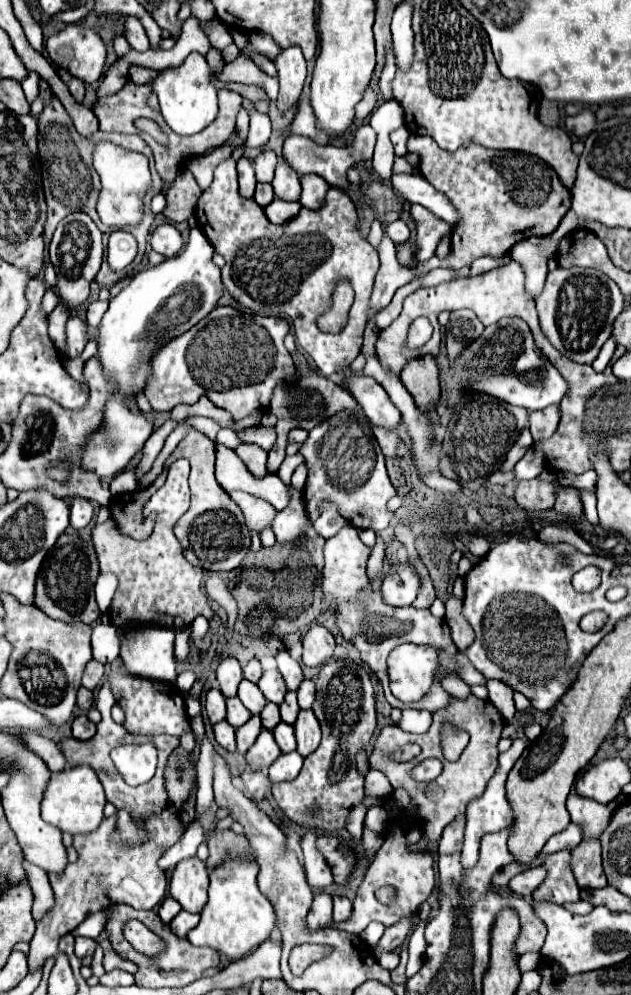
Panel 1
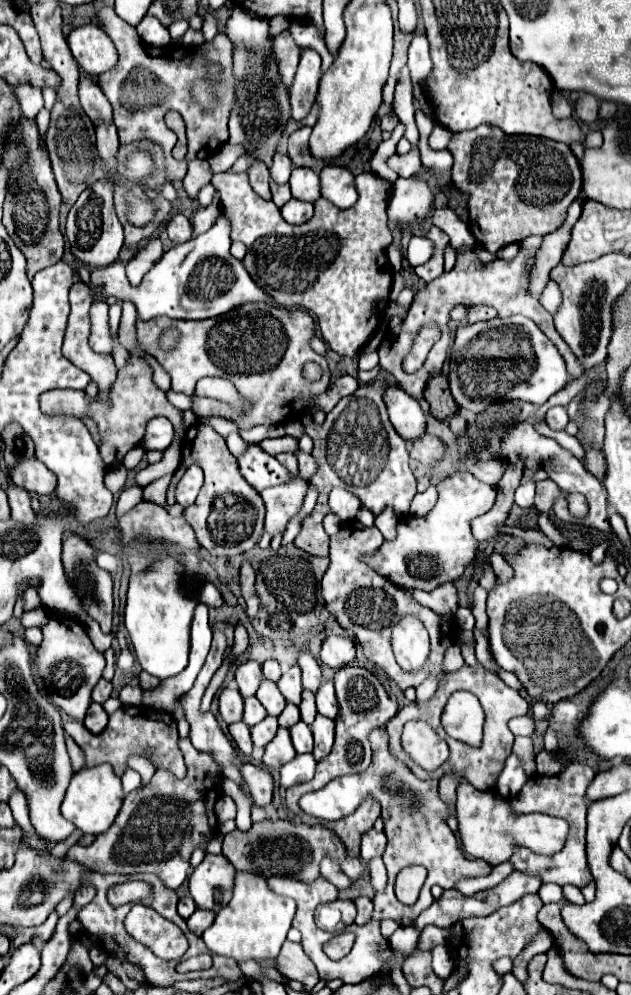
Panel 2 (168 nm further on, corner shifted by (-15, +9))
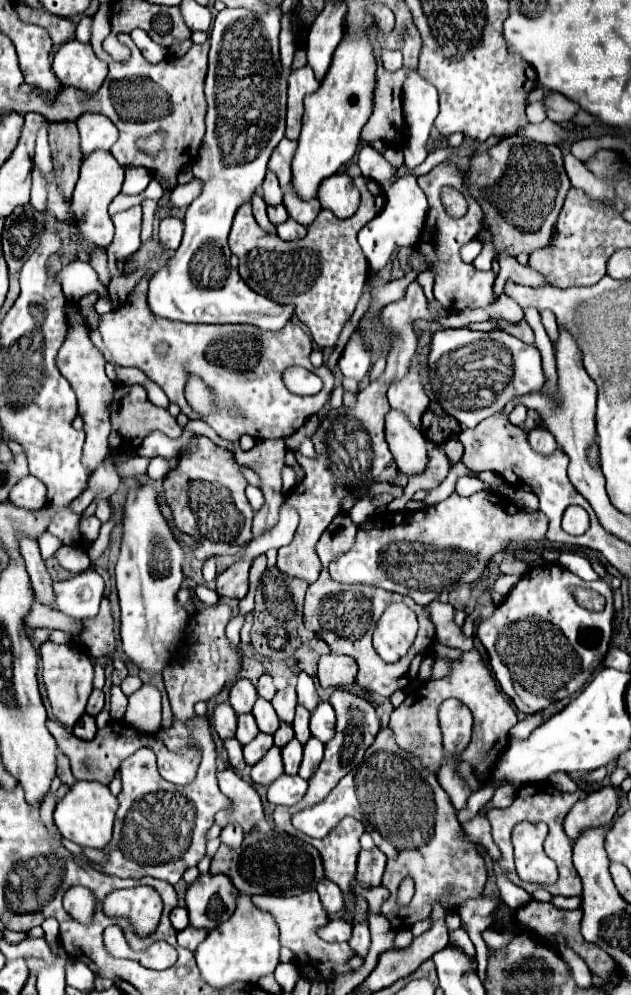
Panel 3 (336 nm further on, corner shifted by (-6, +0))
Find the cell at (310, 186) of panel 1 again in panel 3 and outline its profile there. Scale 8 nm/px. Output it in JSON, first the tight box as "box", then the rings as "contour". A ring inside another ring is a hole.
{"box":[317,173,359,219],"contour":[[[345,173],[327,177],[319,187],[317,199],[323,209],[329,209],[339,219],[351,217],[359,207],[359,191],[355,189],[351,177],[347,177]]]}

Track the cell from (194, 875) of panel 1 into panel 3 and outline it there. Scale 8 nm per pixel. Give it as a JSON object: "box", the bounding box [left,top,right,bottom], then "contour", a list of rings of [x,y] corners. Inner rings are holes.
{"box":[185,873,239,929],"contour":[[[203,873],[193,881],[185,893],[185,905],[193,927],[215,929],[227,921],[235,909],[239,891],[225,875]]]}

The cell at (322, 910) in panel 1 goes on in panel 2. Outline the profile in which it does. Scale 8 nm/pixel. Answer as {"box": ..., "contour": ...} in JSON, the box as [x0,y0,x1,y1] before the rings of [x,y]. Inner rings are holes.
{"box":[334,900,356,926],"contour":[[[336,900],[334,908],[340,910],[344,926],[348,926],[348,924],[354,922],[354,918],[356,918],[356,906],[354,906],[354,902],[350,902],[350,900]]]}

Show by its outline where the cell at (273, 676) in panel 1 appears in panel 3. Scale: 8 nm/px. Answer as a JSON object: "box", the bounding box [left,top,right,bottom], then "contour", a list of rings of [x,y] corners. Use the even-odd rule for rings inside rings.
{"box":[271,685,297,723],"contour":[[[287,685],[285,689],[277,691],[275,697],[271,699],[273,709],[277,711],[279,719],[285,723],[291,723],[295,717],[295,707],[297,707],[297,695],[295,695],[295,687]]]}

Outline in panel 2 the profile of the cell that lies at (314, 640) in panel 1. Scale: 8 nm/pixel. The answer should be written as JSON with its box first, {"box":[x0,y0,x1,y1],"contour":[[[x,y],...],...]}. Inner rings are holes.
{"box":[320,636,356,668],"contour":[[[328,636],[322,644],[320,660],[330,668],[344,668],[352,664],[356,658],[356,646],[350,638],[344,636]]]}

